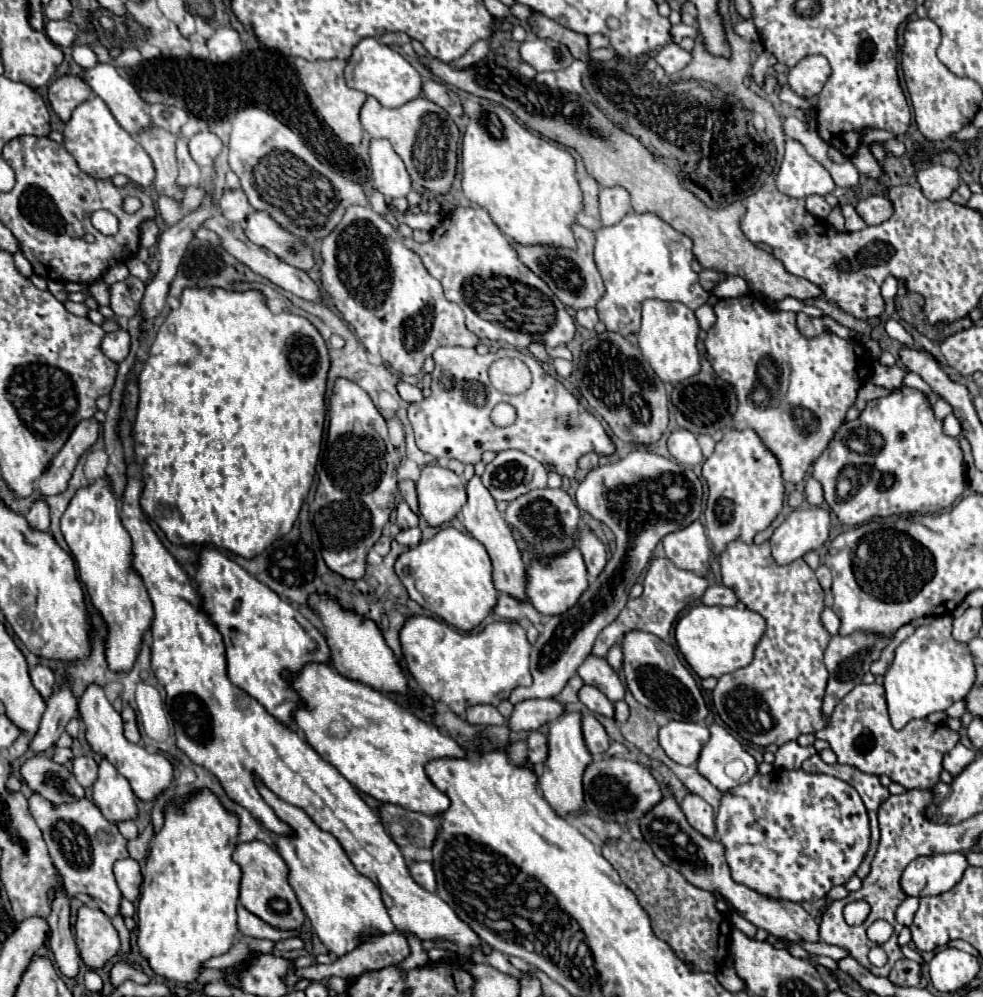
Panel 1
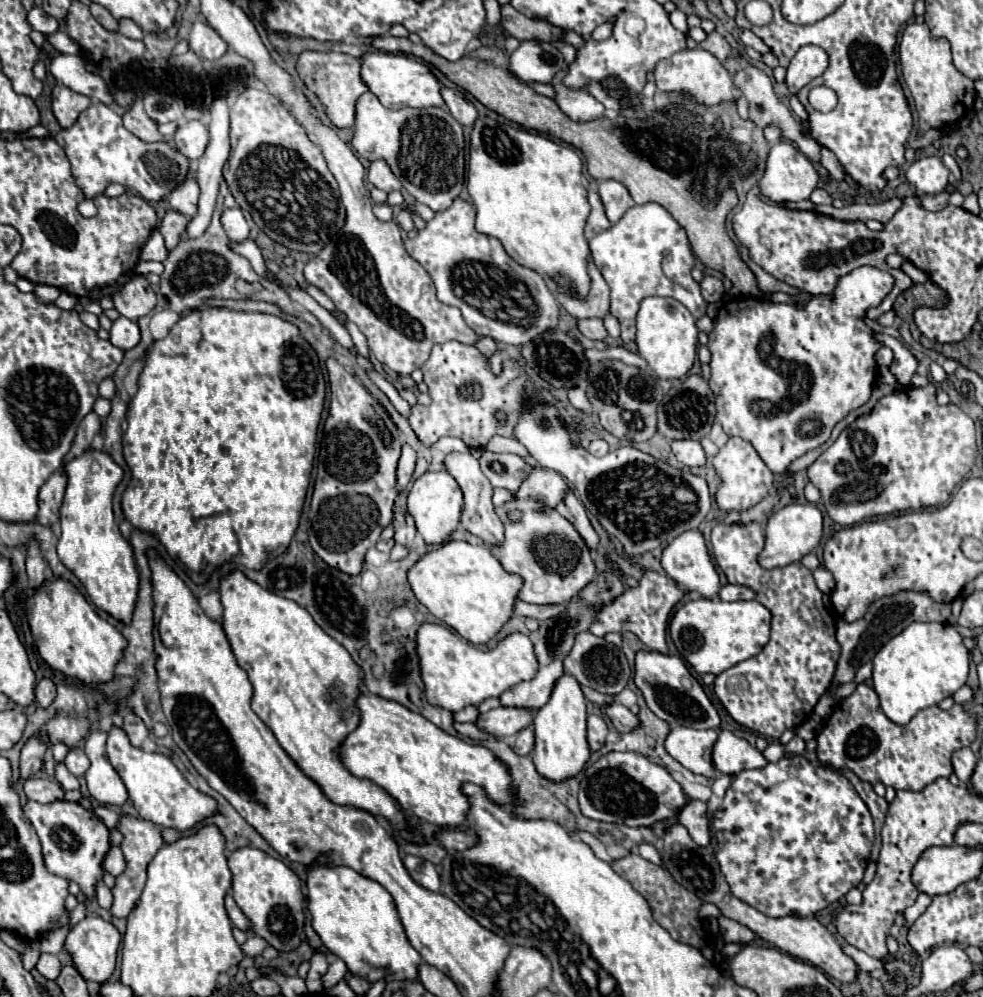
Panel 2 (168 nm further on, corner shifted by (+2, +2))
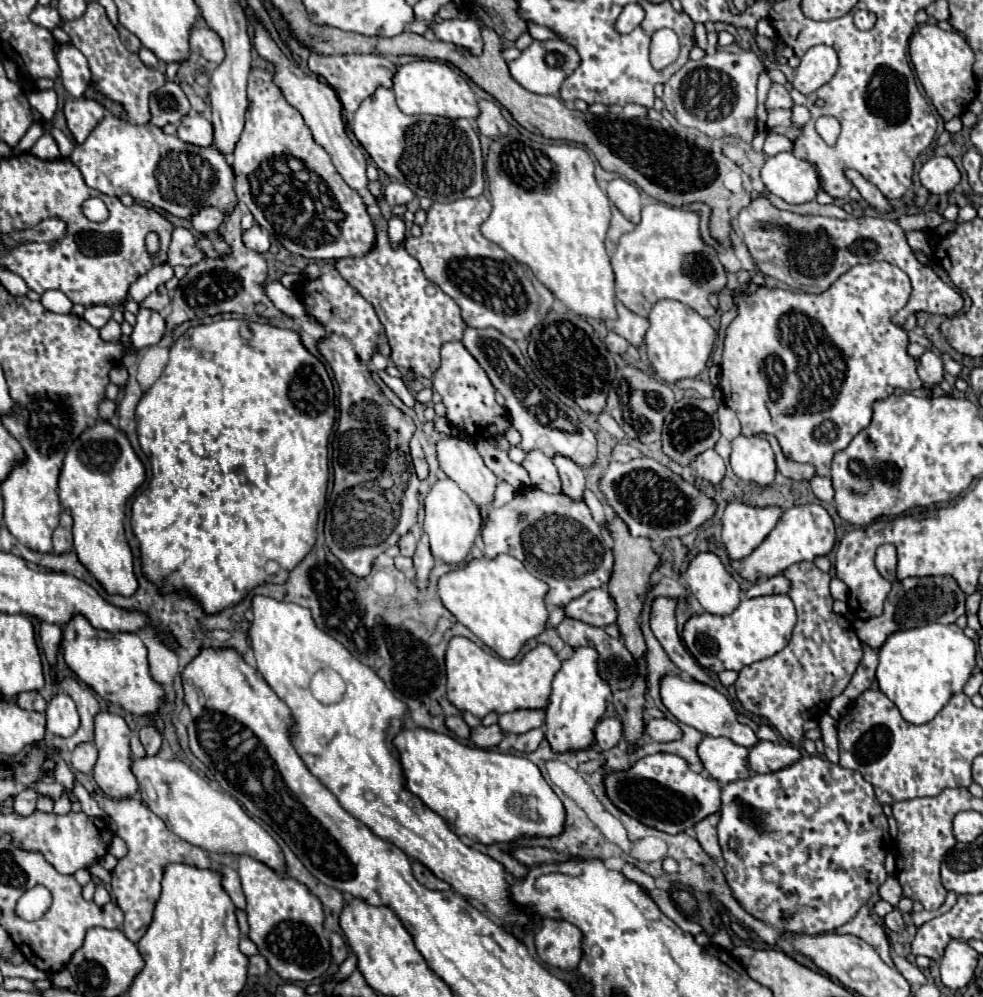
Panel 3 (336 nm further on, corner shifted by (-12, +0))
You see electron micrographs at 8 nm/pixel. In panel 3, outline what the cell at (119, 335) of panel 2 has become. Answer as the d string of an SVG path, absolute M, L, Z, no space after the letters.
M140 309L136 315L136 325L130 335L132 345L136 349L144 349L156 345L164 335L164 319L150 309Z

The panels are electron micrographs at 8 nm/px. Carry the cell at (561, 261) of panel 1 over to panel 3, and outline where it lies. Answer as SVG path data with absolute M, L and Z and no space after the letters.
M616 299L616 311L618 311L618 319L604 321L606 329L622 335L628 343L632 343L634 347L638 347L640 341L644 339L646 331L648 331L648 319L640 317L640 315L636 315L632 311L628 311L618 299Z

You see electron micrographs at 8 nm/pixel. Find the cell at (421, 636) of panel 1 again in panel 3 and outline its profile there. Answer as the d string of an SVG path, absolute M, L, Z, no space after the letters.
M452 637L446 647L448 701L460 711L470 711L480 719L484 719L484 715L490 711L508 713L514 709L546 707L552 689L552 679L558 673L560 665L562 661L544 643L530 649L518 661L504 661L494 653L486 653L466 637Z

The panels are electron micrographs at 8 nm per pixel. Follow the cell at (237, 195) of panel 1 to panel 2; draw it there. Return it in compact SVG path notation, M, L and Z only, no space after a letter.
M226 209L222 213L222 227L228 235L230 241L234 243L242 243L248 239L250 235L250 229L254 226L248 211L242 211L242 209Z

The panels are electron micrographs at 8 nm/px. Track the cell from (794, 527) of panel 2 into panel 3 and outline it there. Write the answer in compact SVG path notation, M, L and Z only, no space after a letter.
M798 505L790 507L782 513L778 525L770 531L770 535L754 549L754 553L748 559L742 561L730 561L734 569L740 571L744 579L750 583L760 579L760 577L774 577L782 573L786 567L798 561L814 561L820 555L828 555L834 547L836 541L836 531L834 531L834 521L828 515L828 511L822 505Z

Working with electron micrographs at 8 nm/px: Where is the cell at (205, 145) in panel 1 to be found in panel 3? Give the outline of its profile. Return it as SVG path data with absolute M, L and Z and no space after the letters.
M190 113L186 115L180 125L178 125L178 133L176 133L184 143L192 143L198 147L210 147L212 145L212 123L202 117L200 113Z

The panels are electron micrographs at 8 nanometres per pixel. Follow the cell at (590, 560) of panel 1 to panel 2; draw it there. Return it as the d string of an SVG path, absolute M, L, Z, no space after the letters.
M572 489L566 491L564 499L556 505L556 511L558 511L560 515L564 515L564 517L578 529L578 533L584 537L584 541L586 541L586 545L590 545L590 549L596 549L596 547L600 545L598 535L596 535L594 527L592 527L590 521L588 521L586 509L584 509L582 501L574 495Z

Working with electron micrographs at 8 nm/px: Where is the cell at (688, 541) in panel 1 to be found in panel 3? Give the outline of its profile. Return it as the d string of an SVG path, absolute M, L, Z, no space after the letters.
M712 551L696 553L684 573L690 593L714 615L728 615L740 603L740 585Z

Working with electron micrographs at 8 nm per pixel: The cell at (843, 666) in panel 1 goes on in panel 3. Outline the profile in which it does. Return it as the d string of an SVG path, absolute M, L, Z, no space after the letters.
M910 577L904 581L894 581L894 587L884 605L884 613L866 621L857 619L854 629L866 647L878 651L884 645L884 639L892 635L892 631L906 631L928 623L954 623L960 615L966 613L964 599L966 595L958 589L952 577Z

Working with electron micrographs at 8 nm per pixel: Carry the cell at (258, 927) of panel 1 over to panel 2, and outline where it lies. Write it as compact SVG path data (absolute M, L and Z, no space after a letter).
M228 891L226 893L226 911L228 911L228 917L230 917L230 921L232 921L232 925L236 925L238 929L242 929L242 931L248 931L248 921L246 921L246 917L242 915L242 911L238 909L238 905L234 903L234 899L232 899L232 891Z

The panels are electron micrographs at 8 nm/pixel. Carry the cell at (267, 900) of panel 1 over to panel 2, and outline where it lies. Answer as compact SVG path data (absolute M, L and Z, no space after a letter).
M236 849L228 857L228 867L232 871L234 901L250 921L250 933L262 937L280 953L298 949L304 937L304 893L298 875L284 861L260 849Z

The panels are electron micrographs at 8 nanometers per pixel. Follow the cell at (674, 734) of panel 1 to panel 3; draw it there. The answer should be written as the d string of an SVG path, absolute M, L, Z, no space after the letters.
M702 737L698 745L698 757L704 763L704 769L712 775L712 779L722 785L732 783L736 779L746 779L750 775L746 757L748 749L732 743L724 737Z

